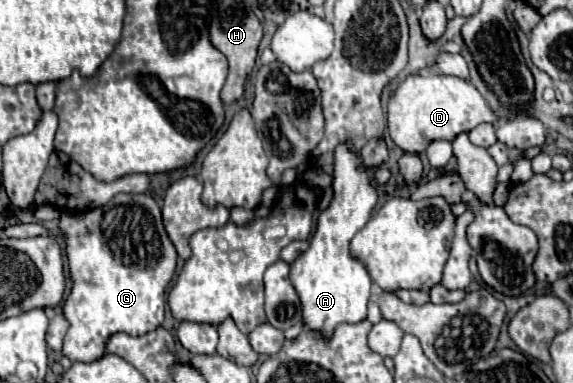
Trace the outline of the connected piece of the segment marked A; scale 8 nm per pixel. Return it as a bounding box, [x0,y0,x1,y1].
[290,139,378,335]

